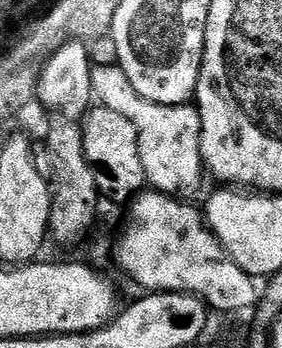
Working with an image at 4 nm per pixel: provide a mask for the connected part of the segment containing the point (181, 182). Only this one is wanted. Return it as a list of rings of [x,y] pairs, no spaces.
[[[118,65],[92,66],[91,68],[91,90],[94,98],[100,104],[116,113],[121,113],[121,117],[129,117],[133,121],[133,129],[137,129],[137,141],[141,149],[141,165],[145,165],[145,177],[147,183],[154,190],[162,191],[164,195],[174,195],[184,201],[190,200],[190,195],[195,195],[199,191],[199,186],[203,183],[205,168],[201,157],[201,117],[198,106],[182,103],[181,105],[157,105],[153,101],[145,101],[133,85],[129,85],[129,77]]]

